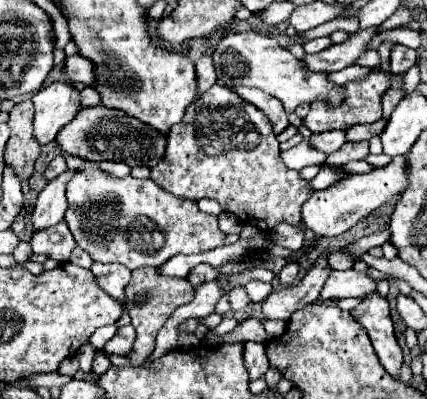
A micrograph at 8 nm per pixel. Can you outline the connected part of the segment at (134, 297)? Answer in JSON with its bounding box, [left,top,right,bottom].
[124,268,196,366]

